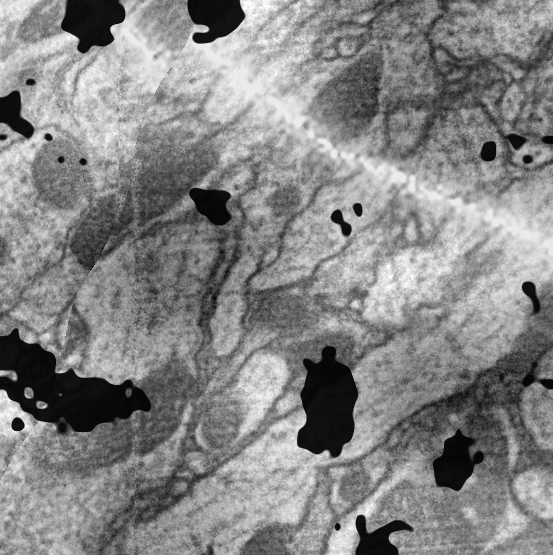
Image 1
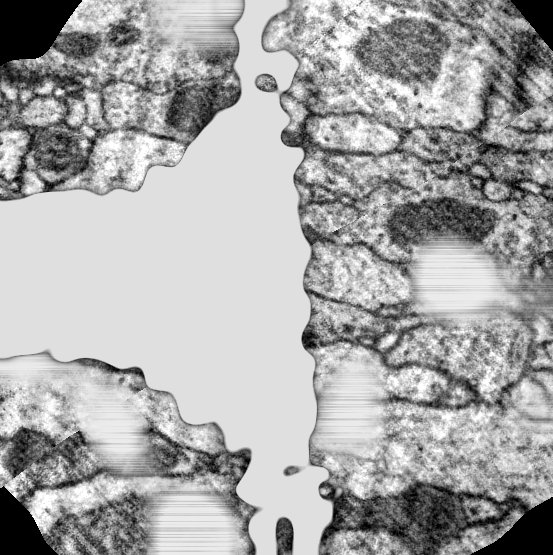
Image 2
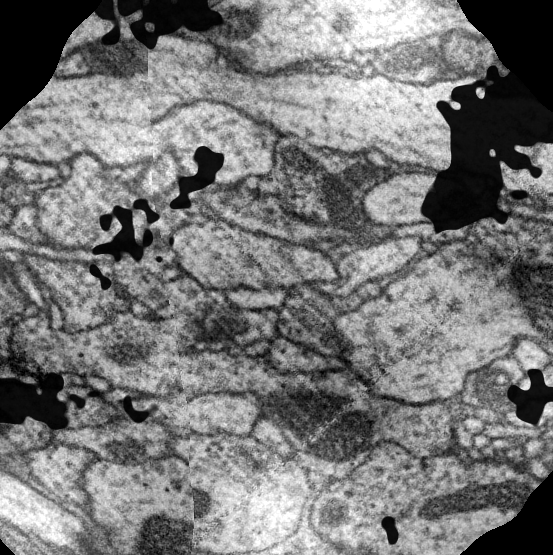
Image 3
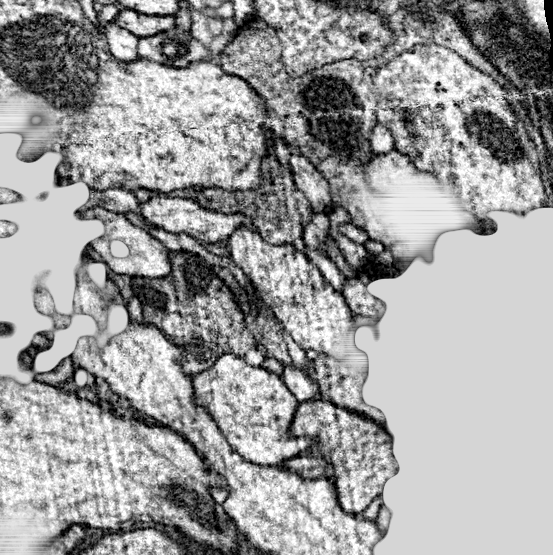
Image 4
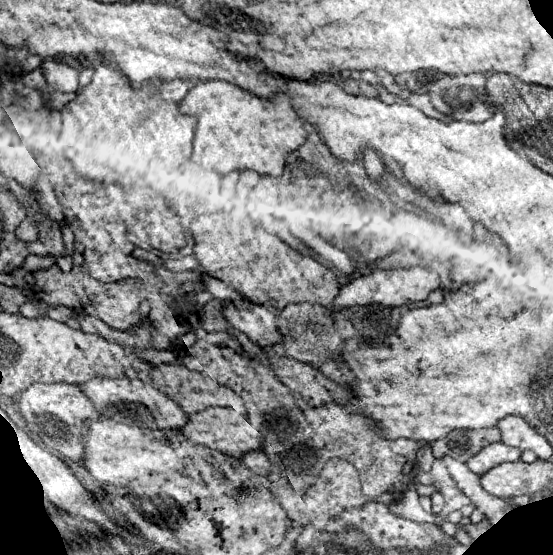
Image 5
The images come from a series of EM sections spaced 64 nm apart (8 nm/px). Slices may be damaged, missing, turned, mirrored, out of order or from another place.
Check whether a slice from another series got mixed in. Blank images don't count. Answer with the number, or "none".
none

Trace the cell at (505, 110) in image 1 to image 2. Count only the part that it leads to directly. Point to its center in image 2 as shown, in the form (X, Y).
(546, 357)

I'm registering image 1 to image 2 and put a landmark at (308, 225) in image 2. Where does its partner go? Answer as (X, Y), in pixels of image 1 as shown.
(273, 192)

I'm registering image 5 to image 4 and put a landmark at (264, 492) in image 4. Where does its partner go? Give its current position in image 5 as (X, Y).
(189, 60)

